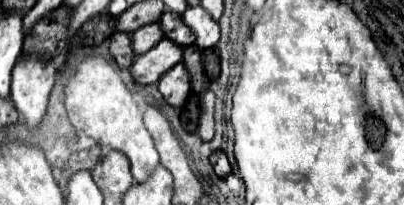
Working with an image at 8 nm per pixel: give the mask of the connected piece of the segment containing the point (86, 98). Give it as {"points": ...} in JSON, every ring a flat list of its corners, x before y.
{"points":[[93,56,77,68,75,76,67,82,65,88,65,106,71,124,79,132,85,132,97,144,115,148,129,158,135,182,145,182,145,178,153,174,155,166,159,166,159,154,153,146,153,138,143,124,143,114,133,102,133,96,123,84,121,76,109,66,107,60]]}

